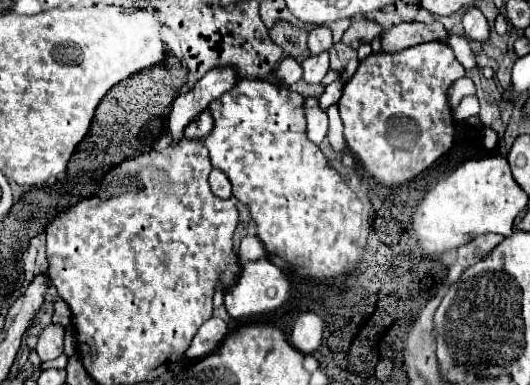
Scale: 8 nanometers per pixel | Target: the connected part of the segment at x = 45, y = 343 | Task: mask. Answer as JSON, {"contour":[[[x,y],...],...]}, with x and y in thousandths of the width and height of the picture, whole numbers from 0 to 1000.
{"contour":[[[115,844],[85,849],[85,860],[77,865],[74,891],[66,901],[77,938],[96,938],[96,932],[108,932],[111,922],[119,922],[119,865],[123,865],[123,855]]]}

